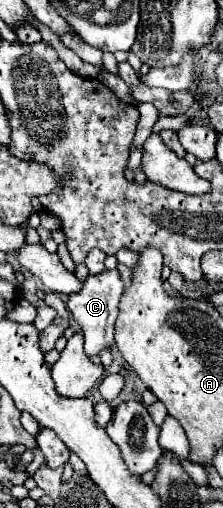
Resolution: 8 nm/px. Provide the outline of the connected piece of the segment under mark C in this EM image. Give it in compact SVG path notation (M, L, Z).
M117 269L113 271L101 271L99 275L89 275L83 289L75 295L69 297L67 301L67 307L71 309L75 321L81 325L83 329L83 335L85 335L85 353L91 357L91 355L99 355L101 349L113 345L113 325L115 325L115 319L117 319L117 305L119 305L119 299L121 299L121 293L123 293L123 281L121 281L121 275Z

